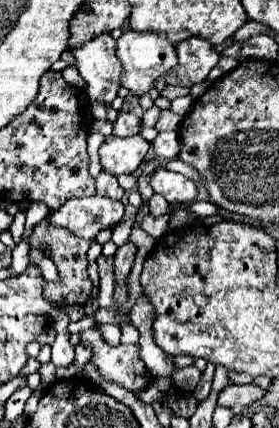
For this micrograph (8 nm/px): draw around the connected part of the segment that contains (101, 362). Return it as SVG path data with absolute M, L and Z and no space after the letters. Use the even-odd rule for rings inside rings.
M95 327L81 333L81 343L93 349L91 363L101 371L103 379L111 383L139 393L155 379L139 357L139 345L111 347Z

